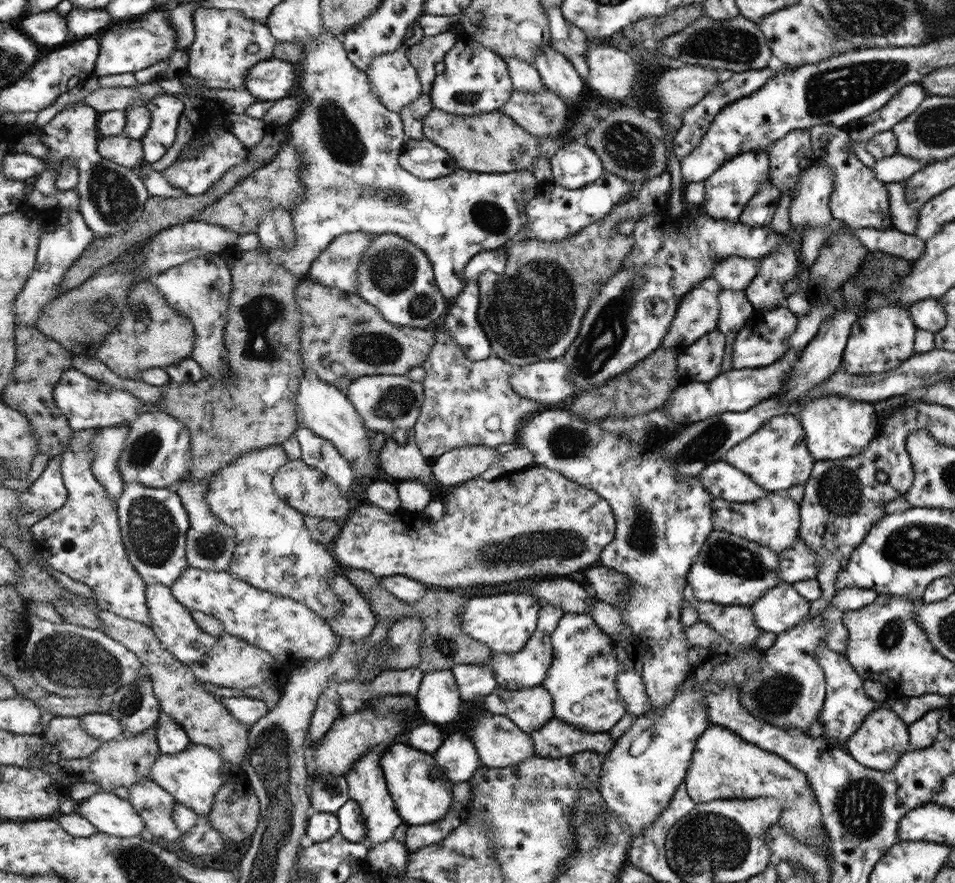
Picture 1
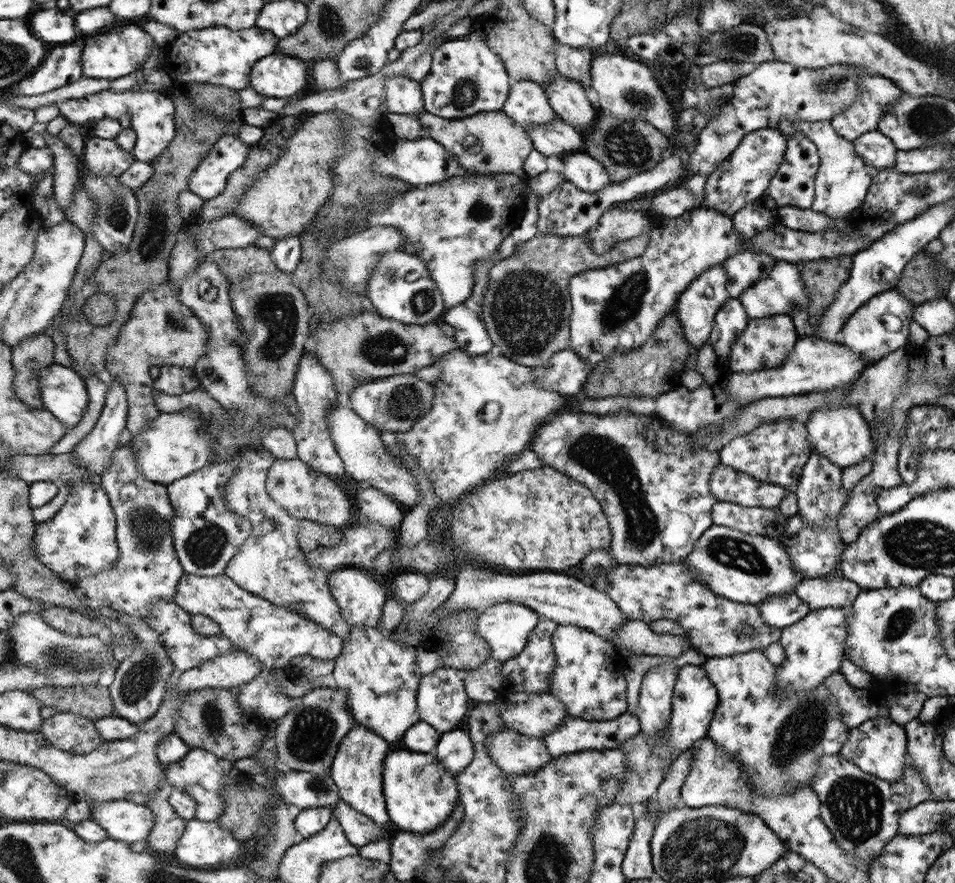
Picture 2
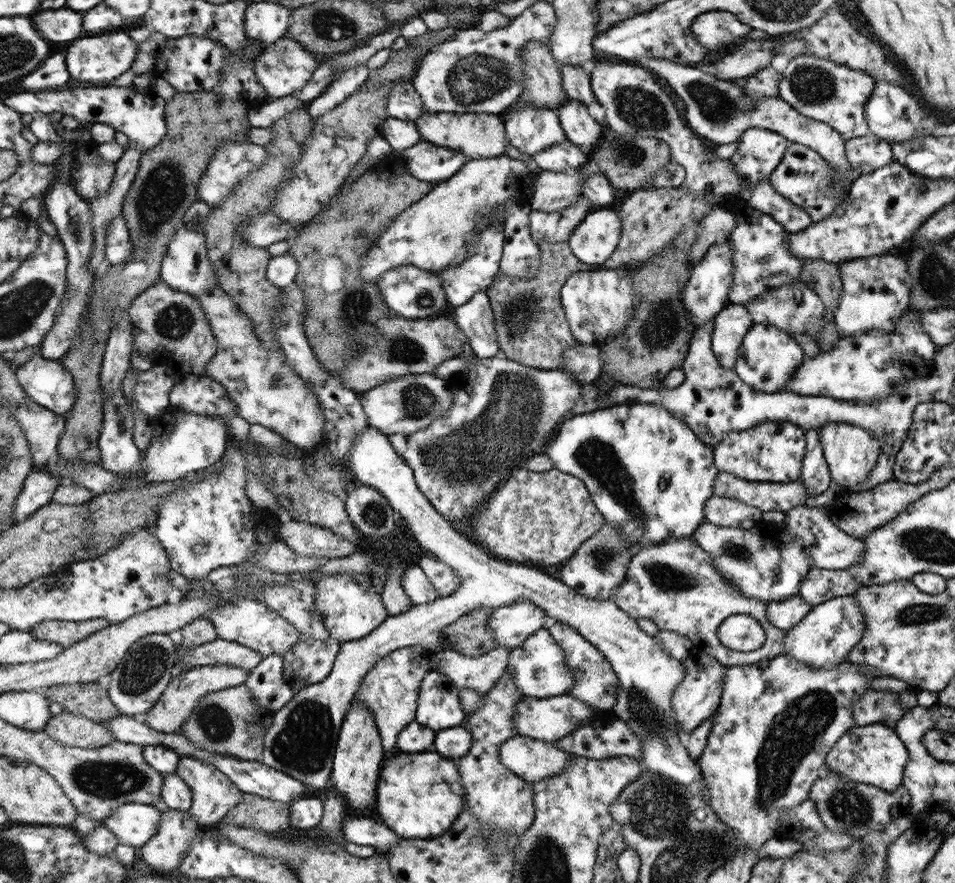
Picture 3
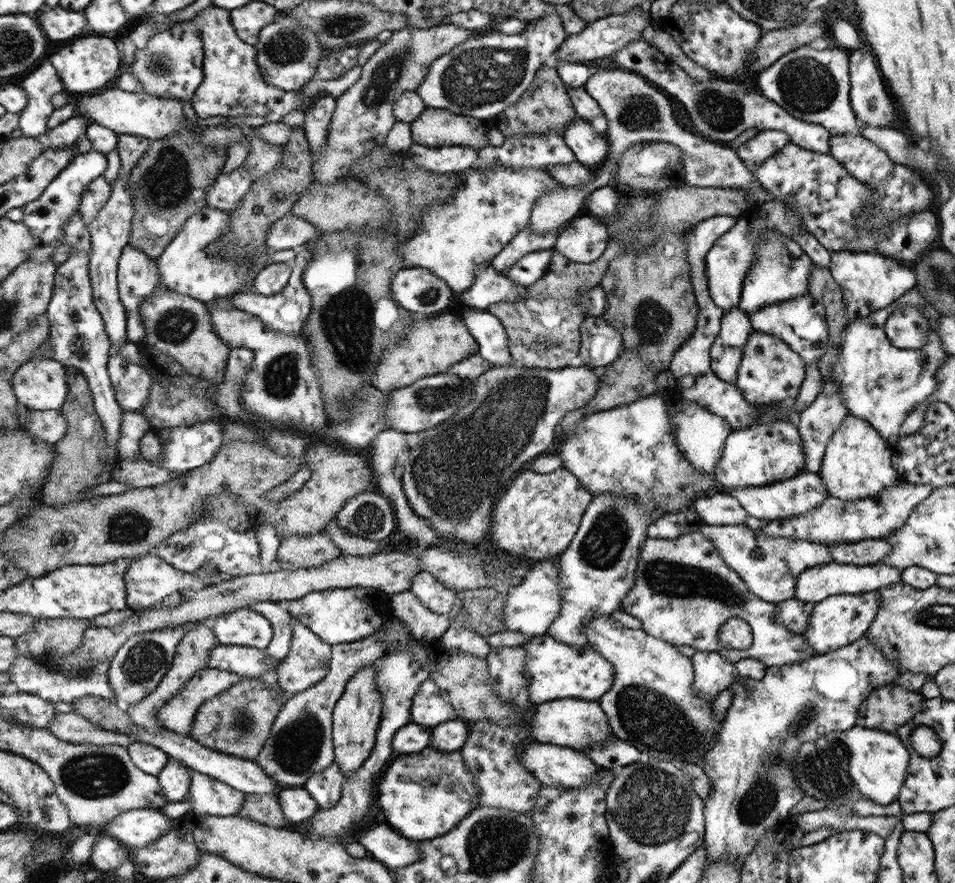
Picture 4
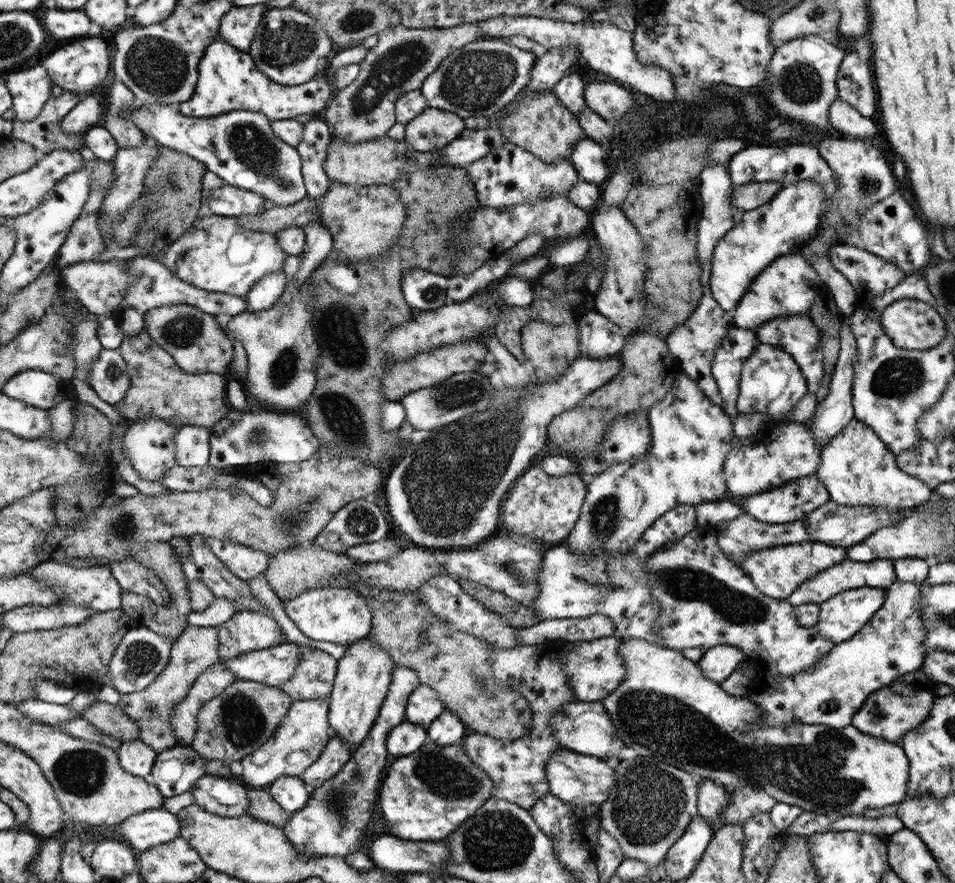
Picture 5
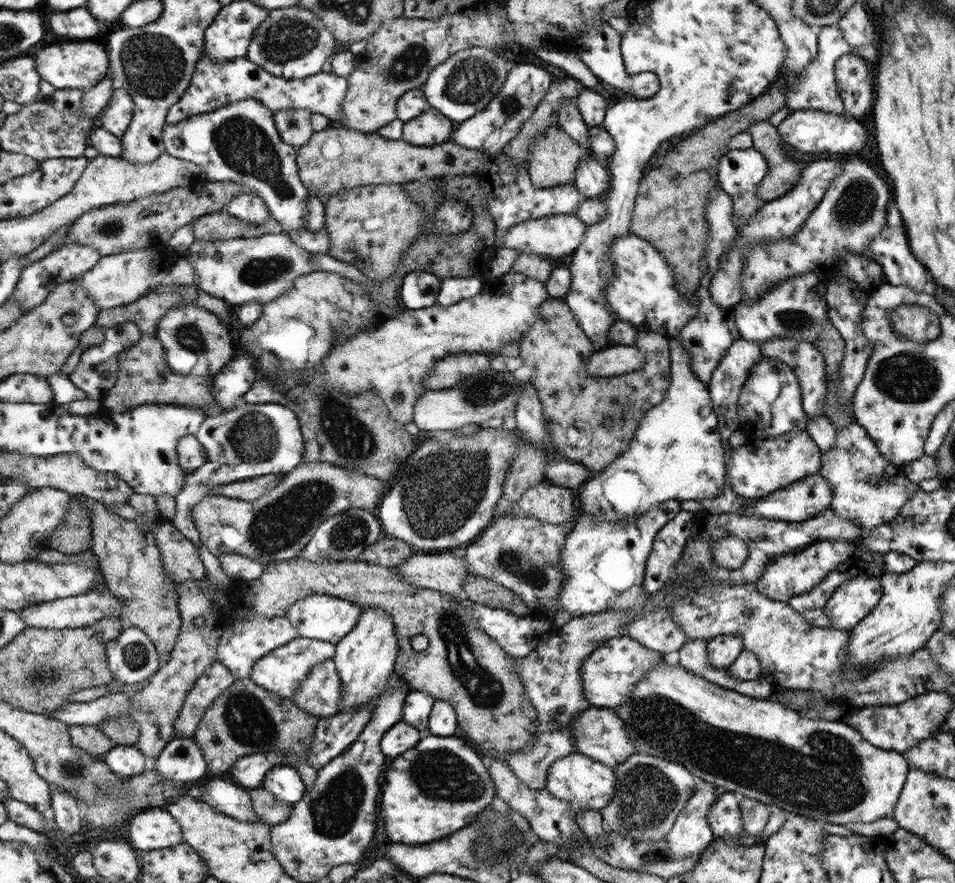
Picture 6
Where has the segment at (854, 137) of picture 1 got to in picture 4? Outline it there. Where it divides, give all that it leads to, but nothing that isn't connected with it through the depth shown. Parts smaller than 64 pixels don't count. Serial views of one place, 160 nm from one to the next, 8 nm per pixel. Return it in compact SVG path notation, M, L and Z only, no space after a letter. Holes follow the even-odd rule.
M809 45L795 48L788 54L781 56L772 66L757 73L755 86L759 87L764 96L770 97L782 109L786 109L788 113L791 113L792 117L818 124L826 128L830 135L849 134L860 136L862 131L860 131L860 125L858 125L859 120L854 111L852 111L851 106L849 57L846 52L846 49L833 45L824 50L816 50Z

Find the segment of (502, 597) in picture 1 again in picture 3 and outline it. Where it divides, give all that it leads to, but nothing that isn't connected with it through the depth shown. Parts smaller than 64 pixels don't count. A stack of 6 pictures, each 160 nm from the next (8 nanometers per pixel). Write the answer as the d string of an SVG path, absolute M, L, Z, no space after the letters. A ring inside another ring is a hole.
M520 600L493 610L488 620L488 628L492 631L495 648L508 647L512 650L522 646L550 623L549 616L542 608L536 607L532 602Z

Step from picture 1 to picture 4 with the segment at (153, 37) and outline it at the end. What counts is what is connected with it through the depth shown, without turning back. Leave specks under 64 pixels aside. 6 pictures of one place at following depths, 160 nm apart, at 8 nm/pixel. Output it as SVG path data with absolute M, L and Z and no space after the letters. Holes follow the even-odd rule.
M90 36L88 40L86 40L86 38L80 38L80 40L76 40L76 42L72 42L70 46L58 50L56 54L52 54L50 60L52 60L51 64L54 65L59 73L59 77L63 81L64 91L66 92L99 92L104 89L104 86L106 86L112 78L117 78L116 72L118 72L118 68L120 68L120 52L118 52L114 40L104 38L104 36L102 36L102 38L100 38L100 36Z

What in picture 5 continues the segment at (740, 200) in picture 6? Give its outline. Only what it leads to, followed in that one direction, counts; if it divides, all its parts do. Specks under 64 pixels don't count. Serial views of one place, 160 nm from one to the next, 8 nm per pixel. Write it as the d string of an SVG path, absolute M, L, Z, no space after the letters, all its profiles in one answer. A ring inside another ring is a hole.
M787 142L777 146L765 145L764 143L759 146L752 145L738 152L736 156L732 156L726 167L733 186L778 182L783 187L788 187L800 182L800 180L812 180L824 190L824 196L827 197L824 202L824 208L831 197L836 194L836 190L838 190L838 181L836 181L834 170L829 167L826 160L820 157L820 152L817 150L816 145L800 144L800 142Z

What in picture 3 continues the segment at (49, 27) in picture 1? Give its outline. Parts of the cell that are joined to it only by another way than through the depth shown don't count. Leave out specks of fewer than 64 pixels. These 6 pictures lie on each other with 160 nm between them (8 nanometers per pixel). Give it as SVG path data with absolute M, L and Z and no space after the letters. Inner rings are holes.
M59 8L36 14L36 28L52 42L70 42L82 36L82 14L75 9Z

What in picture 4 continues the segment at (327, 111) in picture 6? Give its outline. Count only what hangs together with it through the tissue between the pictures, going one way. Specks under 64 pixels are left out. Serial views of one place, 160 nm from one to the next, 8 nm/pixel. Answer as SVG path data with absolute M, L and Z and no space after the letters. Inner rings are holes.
M212 4L200 11L193 21L203 37L205 49L204 80L191 99L195 118L216 120L220 116L259 116L272 123L282 121L294 110L305 111L317 99L316 96L302 96L302 90L285 91L267 83L257 63L256 47L238 35L232 25L230 9Z

